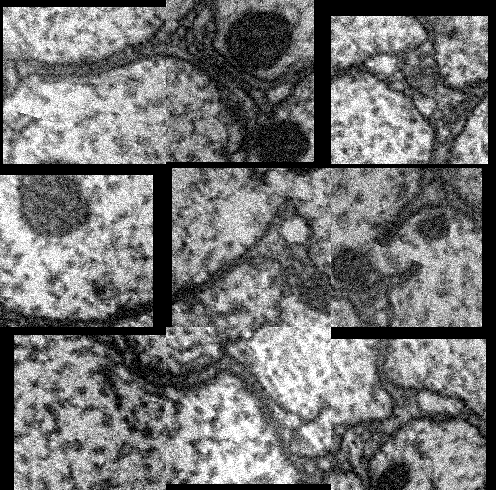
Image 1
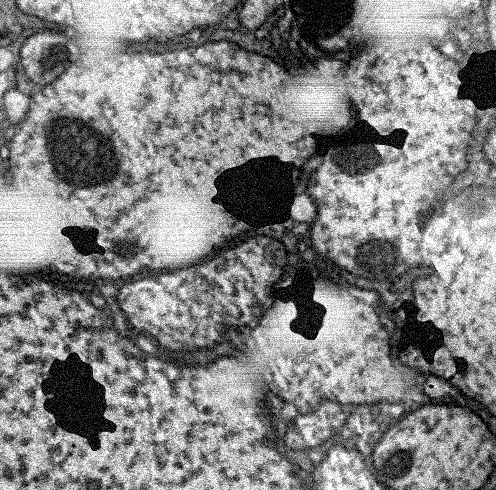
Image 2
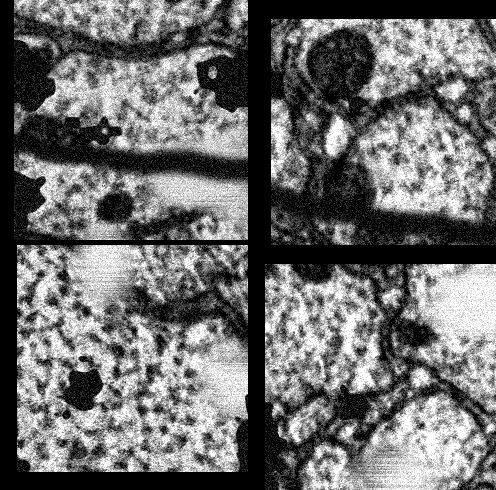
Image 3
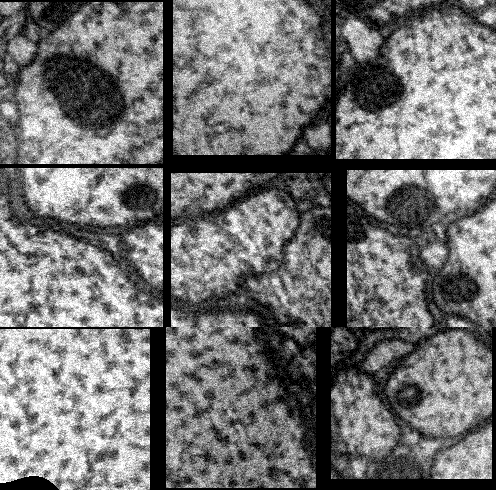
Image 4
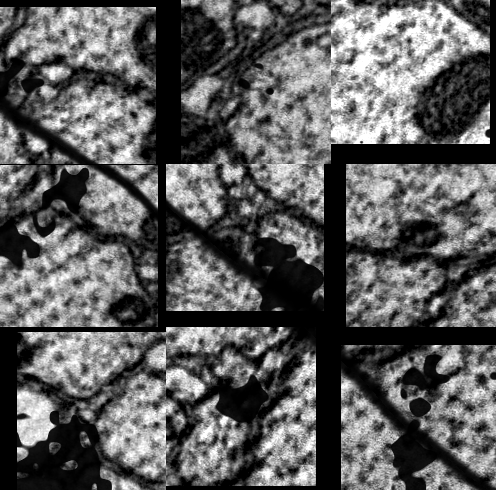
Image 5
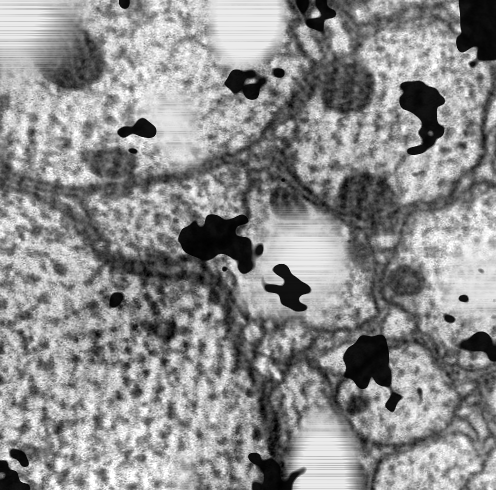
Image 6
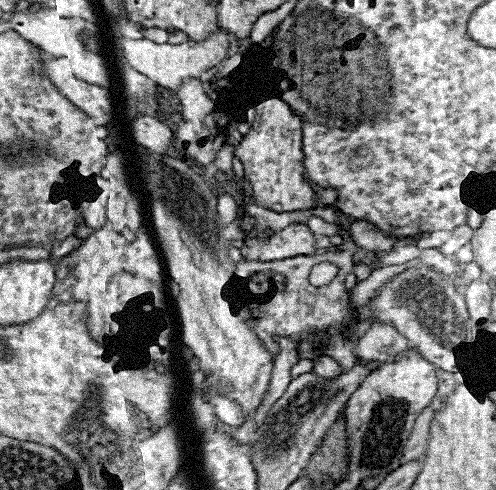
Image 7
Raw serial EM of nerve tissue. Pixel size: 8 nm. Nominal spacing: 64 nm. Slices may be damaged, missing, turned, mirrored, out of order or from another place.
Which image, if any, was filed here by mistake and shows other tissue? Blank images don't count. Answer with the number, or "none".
7

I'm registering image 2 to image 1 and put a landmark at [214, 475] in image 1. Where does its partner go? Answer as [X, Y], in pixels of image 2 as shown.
[207, 463]

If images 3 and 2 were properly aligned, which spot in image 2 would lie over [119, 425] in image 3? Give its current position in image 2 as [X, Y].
[132, 460]

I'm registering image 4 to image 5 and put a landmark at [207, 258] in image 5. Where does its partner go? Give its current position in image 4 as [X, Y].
[381, 255]

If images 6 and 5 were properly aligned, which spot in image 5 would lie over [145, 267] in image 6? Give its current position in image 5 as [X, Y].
[381, 349]

